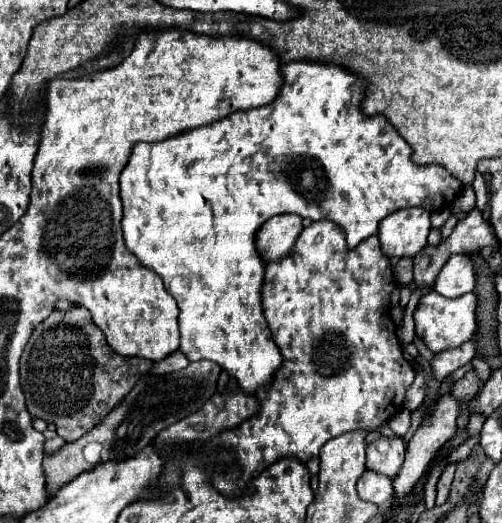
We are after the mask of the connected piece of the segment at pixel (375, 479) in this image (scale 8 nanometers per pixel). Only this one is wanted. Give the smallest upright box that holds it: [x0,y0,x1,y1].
[357,469,393,507]

